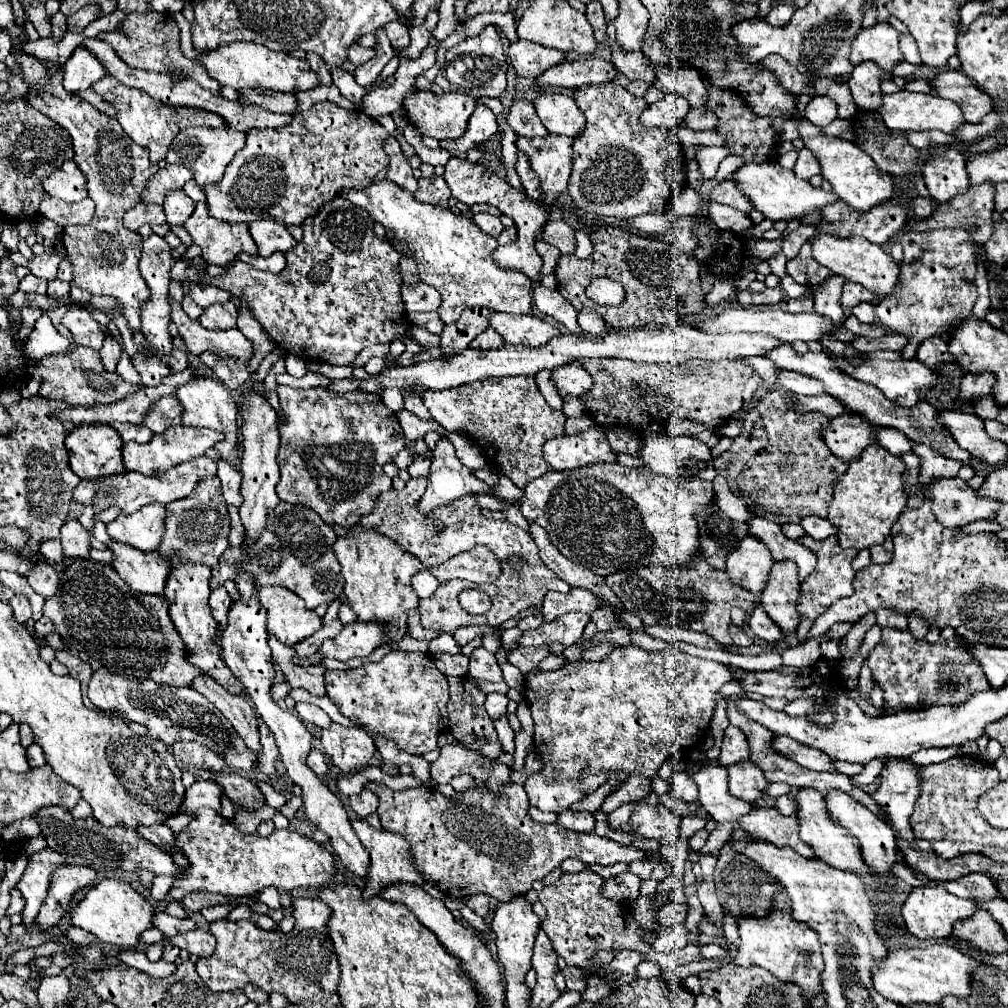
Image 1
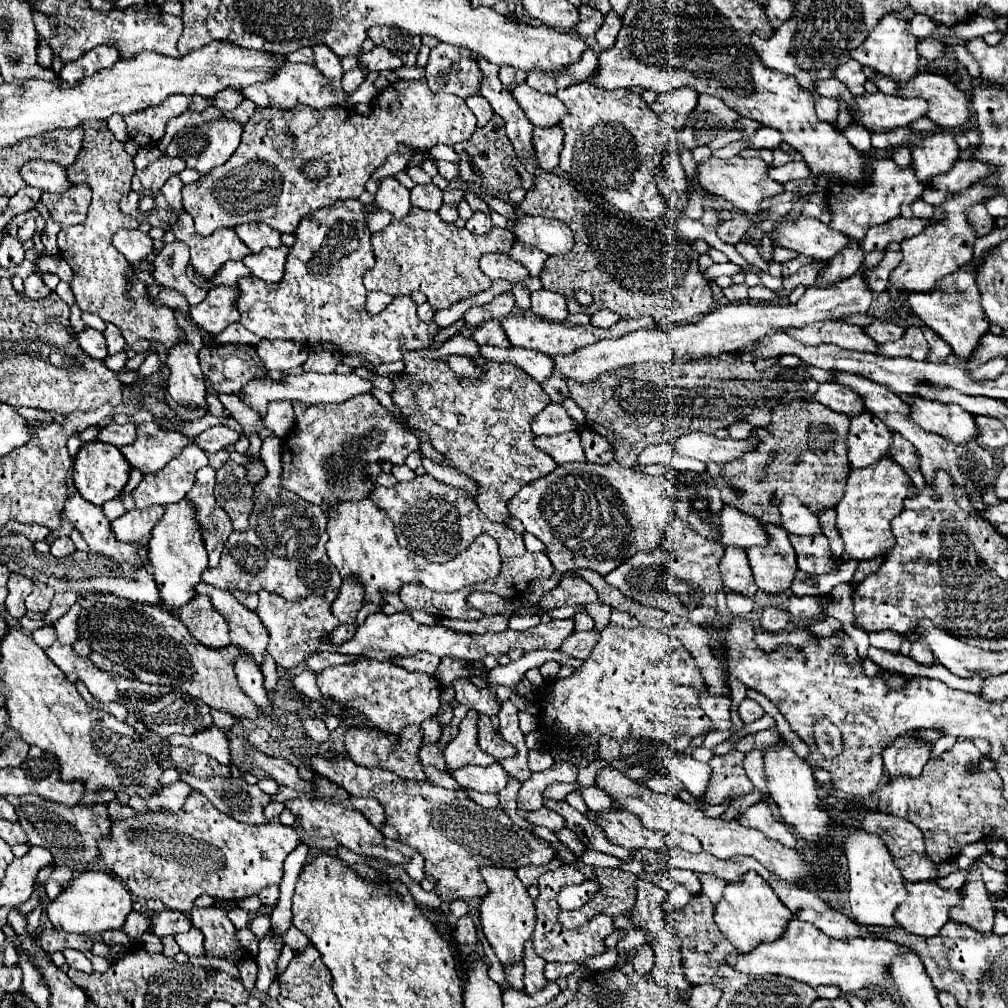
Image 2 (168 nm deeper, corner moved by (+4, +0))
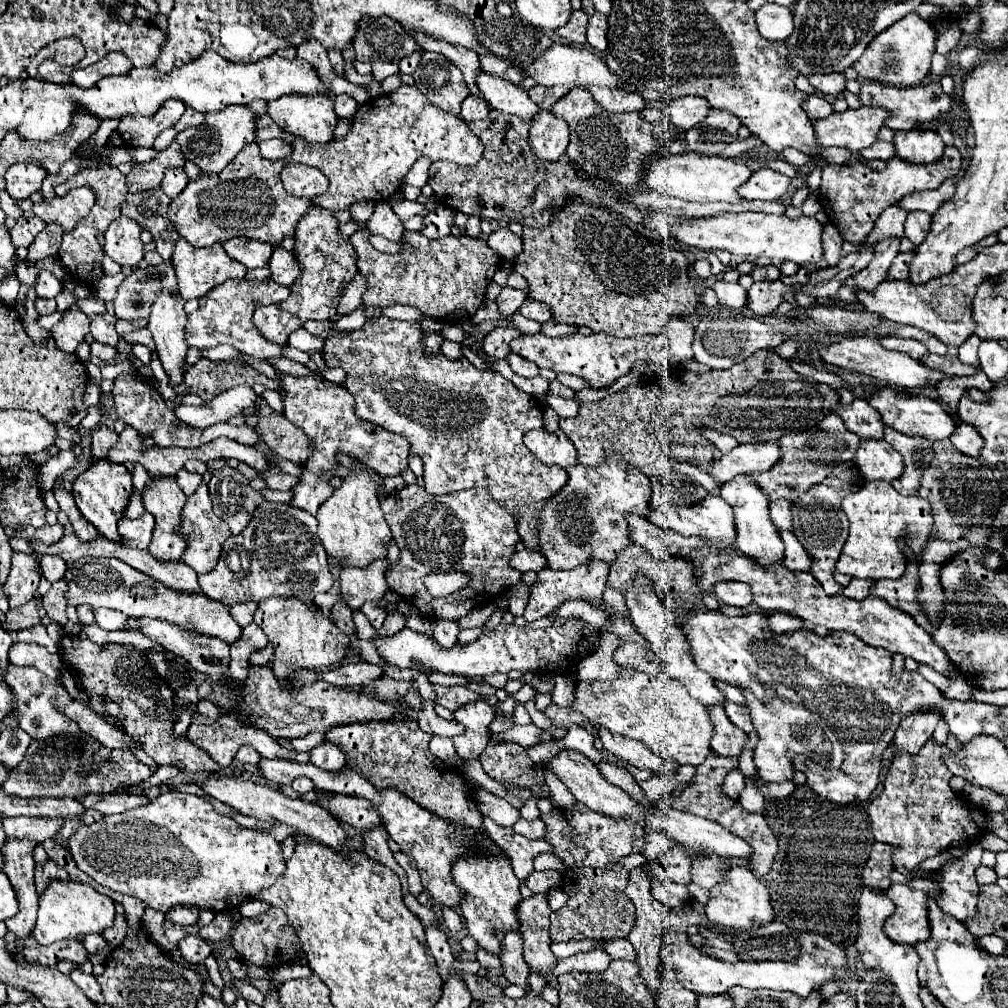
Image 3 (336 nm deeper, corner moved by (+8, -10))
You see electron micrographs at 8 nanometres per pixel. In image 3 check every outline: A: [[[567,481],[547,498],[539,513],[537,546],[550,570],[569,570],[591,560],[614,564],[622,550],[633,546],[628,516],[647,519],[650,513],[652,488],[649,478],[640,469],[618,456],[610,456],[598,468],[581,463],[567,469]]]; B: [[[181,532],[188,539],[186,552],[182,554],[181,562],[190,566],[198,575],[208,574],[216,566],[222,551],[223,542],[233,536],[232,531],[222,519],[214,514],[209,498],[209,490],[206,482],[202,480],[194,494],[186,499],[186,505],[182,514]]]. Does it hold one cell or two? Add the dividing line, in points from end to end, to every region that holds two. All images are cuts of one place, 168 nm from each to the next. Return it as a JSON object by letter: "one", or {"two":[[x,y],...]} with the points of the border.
{"A":"one","B":"one"}

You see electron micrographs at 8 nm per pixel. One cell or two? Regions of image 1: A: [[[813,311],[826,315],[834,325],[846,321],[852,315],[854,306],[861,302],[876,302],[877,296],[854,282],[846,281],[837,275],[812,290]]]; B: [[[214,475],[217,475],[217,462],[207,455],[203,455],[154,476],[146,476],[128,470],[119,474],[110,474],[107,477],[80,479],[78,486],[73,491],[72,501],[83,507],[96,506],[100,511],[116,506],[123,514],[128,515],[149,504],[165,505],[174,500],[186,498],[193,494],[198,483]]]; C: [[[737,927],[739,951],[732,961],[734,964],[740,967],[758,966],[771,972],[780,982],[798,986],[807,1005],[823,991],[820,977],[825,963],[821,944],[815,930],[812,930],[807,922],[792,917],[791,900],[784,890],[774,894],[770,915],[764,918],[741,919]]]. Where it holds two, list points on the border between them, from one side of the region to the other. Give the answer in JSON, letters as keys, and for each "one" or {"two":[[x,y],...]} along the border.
{"A":{"two":[[847,281],[843,284],[840,292],[840,306],[846,317]]},"B":"one","C":"one"}

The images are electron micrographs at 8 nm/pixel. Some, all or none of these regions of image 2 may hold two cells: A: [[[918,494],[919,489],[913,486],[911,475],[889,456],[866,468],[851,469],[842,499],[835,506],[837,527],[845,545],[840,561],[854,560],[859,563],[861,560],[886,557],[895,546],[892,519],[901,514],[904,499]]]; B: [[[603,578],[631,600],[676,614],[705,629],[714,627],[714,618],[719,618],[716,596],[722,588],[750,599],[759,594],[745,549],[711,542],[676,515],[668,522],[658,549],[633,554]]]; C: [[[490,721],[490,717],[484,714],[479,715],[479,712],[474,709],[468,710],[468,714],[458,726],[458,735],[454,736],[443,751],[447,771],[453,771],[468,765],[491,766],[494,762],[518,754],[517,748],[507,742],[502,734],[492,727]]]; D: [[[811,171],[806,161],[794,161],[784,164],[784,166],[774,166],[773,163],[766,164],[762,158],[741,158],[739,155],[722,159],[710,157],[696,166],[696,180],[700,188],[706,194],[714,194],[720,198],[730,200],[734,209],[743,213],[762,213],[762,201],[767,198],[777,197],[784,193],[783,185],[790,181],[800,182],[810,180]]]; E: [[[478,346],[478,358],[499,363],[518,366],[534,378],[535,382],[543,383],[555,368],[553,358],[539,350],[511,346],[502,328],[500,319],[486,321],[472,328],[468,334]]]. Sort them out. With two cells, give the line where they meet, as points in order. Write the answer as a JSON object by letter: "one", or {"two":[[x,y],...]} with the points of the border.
{"A":"one","B":{"two":[[725,547],[718,565],[724,587]]},"C":{"two":[[479,715],[478,746],[497,760]]},"D":{"two":[[768,165],[767,173],[774,180],[783,184]]},"E":{"two":[[480,346],[483,344],[500,347],[510,346]]}}

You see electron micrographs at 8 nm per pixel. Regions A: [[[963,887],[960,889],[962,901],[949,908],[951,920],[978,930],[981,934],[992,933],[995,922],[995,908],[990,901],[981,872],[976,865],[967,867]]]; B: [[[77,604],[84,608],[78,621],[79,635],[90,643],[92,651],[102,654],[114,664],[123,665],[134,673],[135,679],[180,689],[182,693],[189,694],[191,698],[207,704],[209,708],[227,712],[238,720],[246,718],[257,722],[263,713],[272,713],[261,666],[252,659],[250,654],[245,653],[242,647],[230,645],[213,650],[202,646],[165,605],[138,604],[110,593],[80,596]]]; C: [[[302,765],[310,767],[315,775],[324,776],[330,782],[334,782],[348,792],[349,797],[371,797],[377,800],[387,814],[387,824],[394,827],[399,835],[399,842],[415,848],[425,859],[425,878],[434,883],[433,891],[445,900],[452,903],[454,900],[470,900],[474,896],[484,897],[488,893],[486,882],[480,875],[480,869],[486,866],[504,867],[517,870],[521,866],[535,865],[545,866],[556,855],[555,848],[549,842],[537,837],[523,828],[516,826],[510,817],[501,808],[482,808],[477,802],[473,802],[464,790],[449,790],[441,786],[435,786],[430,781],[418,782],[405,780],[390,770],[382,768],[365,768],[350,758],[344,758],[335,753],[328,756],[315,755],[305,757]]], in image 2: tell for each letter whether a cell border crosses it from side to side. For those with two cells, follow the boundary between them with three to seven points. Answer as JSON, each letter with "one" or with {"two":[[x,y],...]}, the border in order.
{"A":"one","B":{"two":[[245,654],[234,664],[234,673],[239,687],[263,712]]},"C":"one"}

